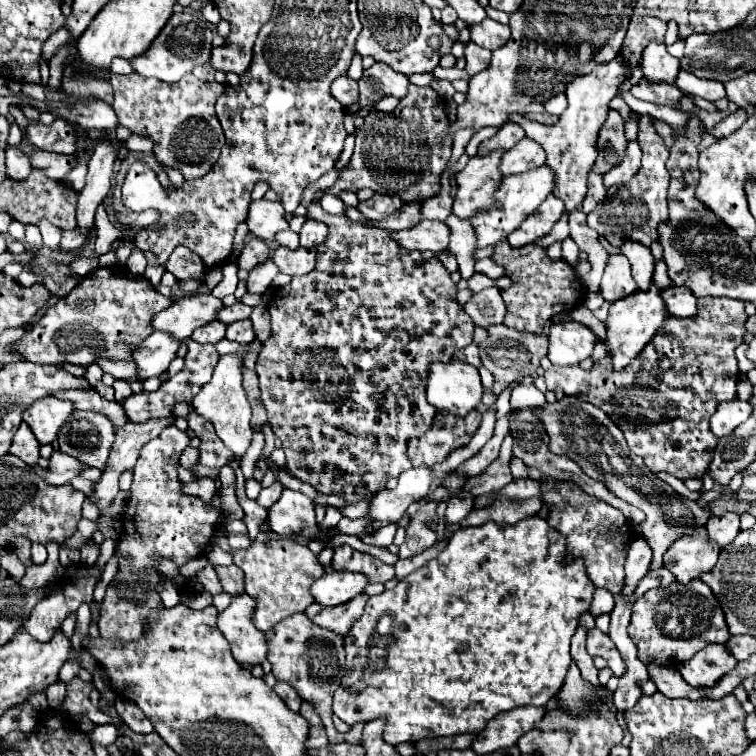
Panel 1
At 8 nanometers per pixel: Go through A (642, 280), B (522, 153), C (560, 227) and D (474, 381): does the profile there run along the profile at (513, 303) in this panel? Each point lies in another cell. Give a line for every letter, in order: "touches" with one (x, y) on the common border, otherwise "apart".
A: apart
B: apart
C: touches (539, 246)
D: apart

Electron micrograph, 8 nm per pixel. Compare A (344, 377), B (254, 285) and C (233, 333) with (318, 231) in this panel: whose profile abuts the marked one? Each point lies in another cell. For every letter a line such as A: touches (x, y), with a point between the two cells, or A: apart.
A: touches (324, 224)
B: apart
C: apart

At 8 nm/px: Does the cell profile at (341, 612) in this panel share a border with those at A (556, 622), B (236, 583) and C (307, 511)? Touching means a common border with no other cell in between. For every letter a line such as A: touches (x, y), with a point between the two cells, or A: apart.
A: touches (358, 617)
B: apart
C: apart

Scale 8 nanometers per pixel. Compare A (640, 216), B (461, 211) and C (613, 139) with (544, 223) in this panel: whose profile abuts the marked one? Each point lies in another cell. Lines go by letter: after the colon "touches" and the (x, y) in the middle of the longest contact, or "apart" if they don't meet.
A: apart
B: apart
C: apart

